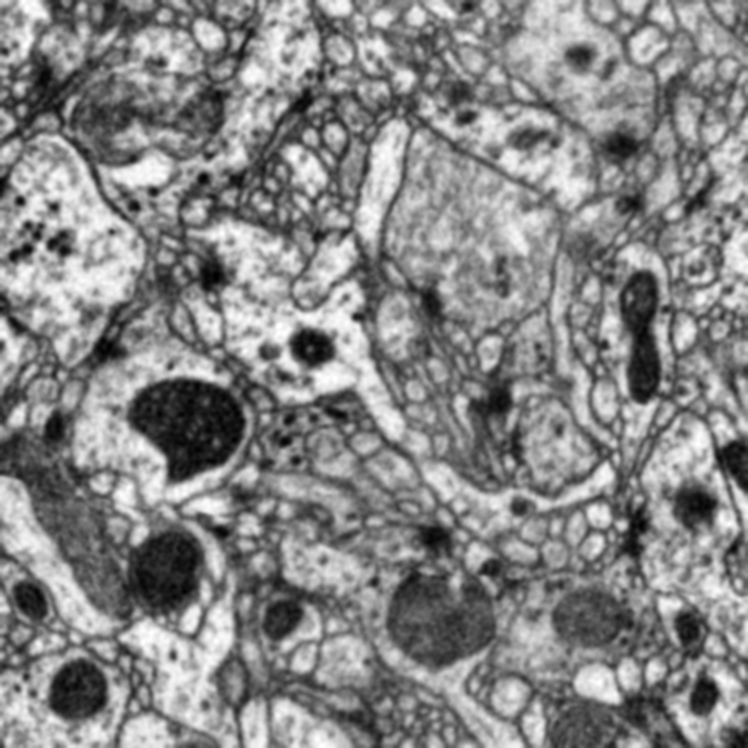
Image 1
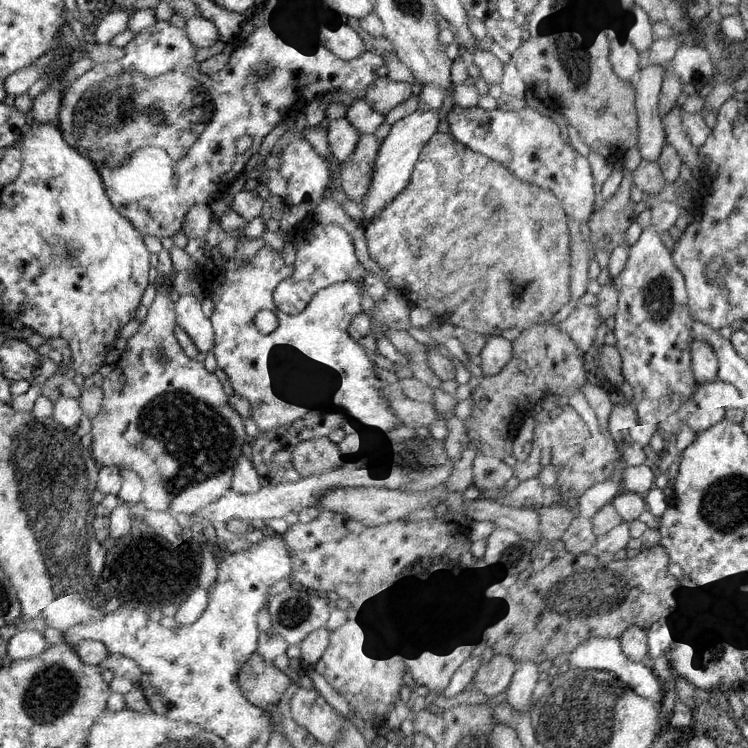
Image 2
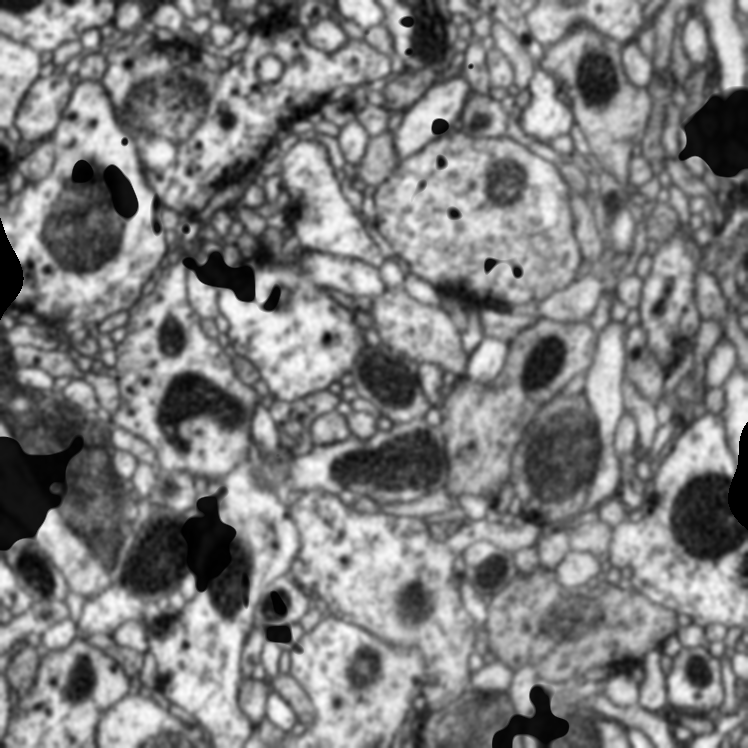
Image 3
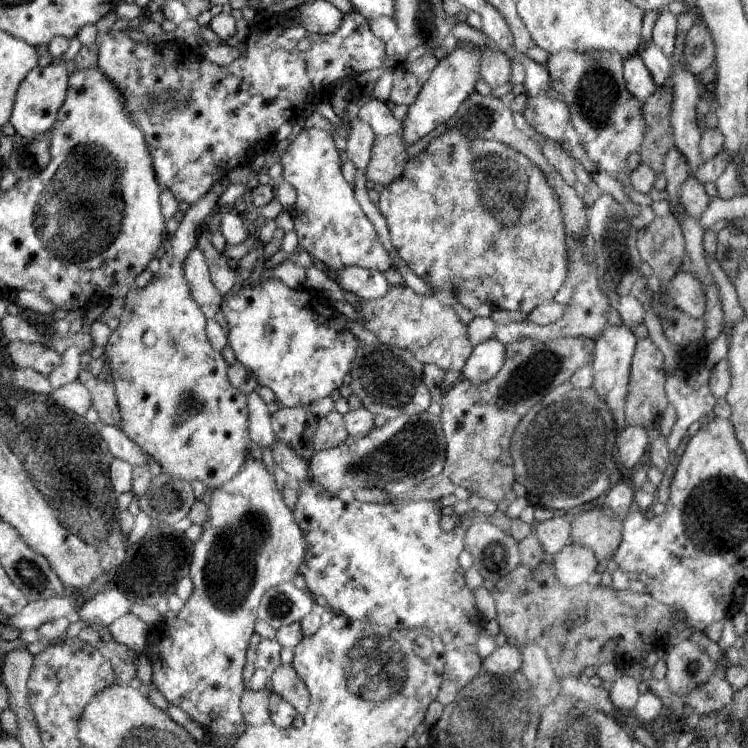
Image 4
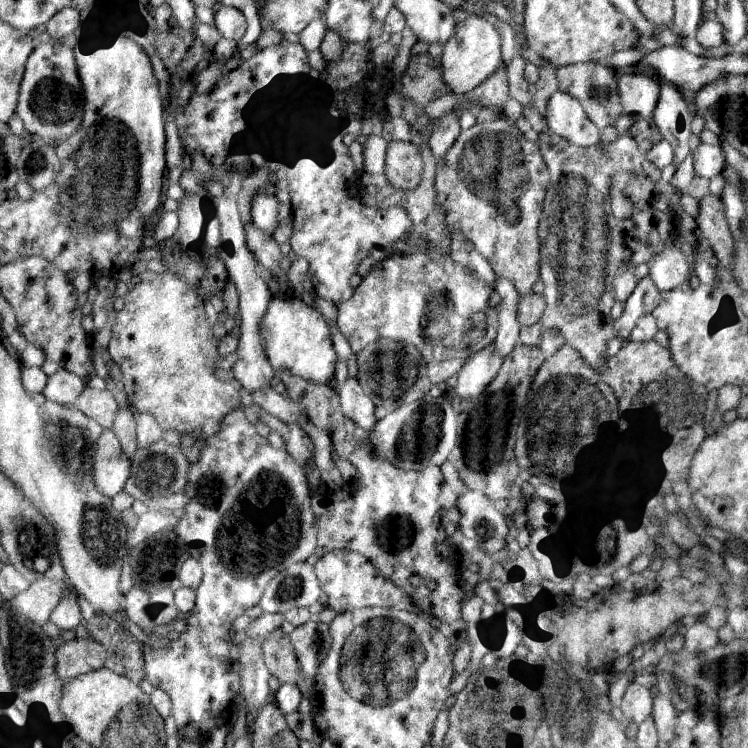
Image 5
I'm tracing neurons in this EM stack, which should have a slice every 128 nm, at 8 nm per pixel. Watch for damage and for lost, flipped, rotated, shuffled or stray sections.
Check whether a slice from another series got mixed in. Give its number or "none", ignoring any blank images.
none

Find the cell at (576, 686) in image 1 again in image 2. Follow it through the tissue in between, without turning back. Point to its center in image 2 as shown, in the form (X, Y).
(597, 653)

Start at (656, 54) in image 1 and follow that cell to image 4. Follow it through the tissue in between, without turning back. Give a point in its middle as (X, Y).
(640, 81)

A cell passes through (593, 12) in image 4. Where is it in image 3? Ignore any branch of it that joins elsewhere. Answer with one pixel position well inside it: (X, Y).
(610, 10)

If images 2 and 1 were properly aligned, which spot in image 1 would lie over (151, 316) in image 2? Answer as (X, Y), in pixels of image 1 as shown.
(147, 297)

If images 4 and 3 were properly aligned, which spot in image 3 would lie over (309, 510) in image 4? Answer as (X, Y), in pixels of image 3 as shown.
(309, 501)

